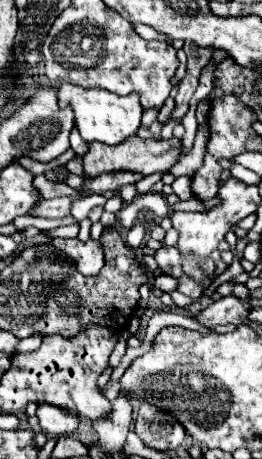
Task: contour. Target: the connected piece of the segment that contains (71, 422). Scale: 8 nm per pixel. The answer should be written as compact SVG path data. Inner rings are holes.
M40 402L38 404L38 420L40 420L40 426L46 434L56 434L56 436L62 436L62 434L72 434L76 428L78 428L78 418L76 414L66 414L64 410L52 406L52 404L44 404Z

